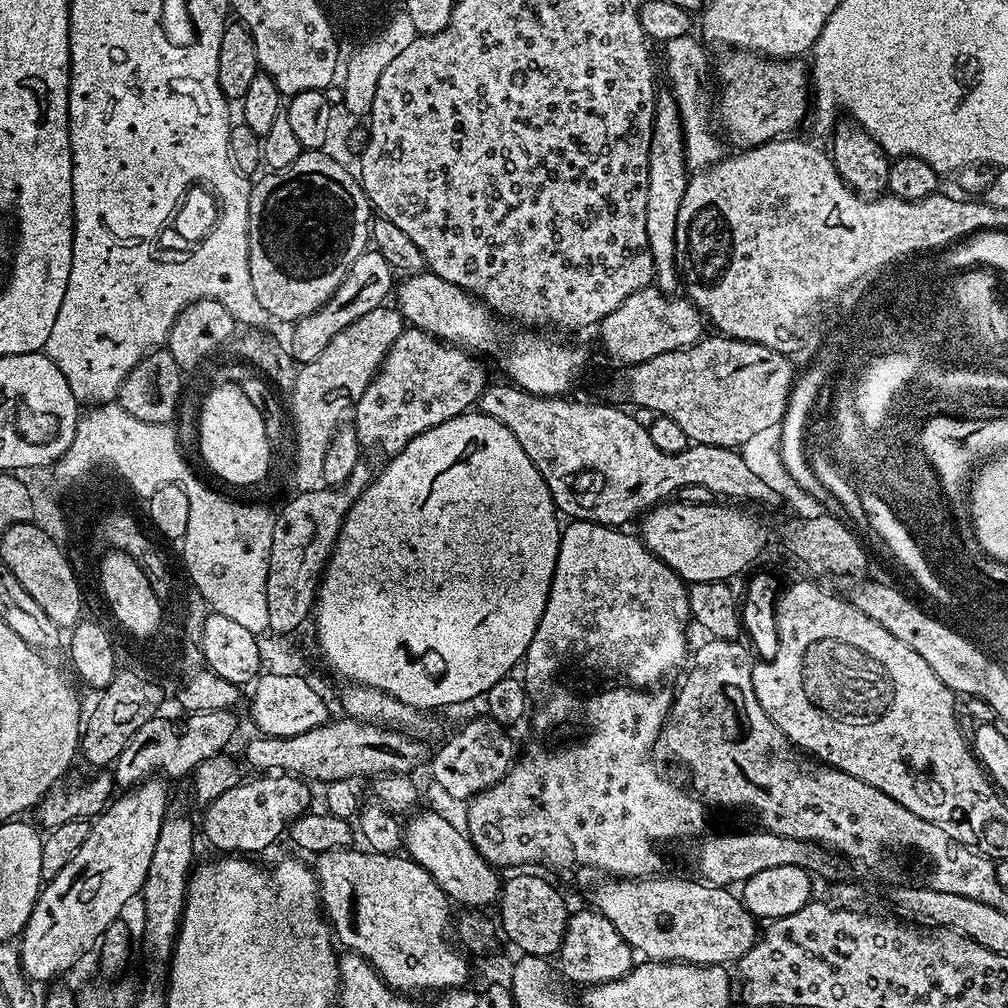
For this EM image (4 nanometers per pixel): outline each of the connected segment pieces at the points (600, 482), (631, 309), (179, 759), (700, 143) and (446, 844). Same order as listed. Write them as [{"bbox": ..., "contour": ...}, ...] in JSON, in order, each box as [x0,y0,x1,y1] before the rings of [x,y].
[{"bbox":[478,382,778,526],"contour":[[[503,382],[504,384],[489,383],[488,387],[481,393],[478,408],[485,416],[494,418],[498,422],[502,422],[502,426],[506,426],[506,430],[510,430],[510,434],[514,434],[514,438],[518,438],[518,446],[522,446],[522,450],[526,450],[526,458],[530,458],[530,462],[534,462],[534,466],[538,470],[538,474],[542,474],[542,478],[546,482],[546,486],[552,495],[552,502],[556,505],[561,513],[564,512],[568,518],[572,520],[589,520],[595,524],[607,524],[609,526],[624,526],[627,520],[635,521],[642,513],[651,509],[653,506],[667,501],[671,494],[679,493],[680,488],[686,486],[706,486],[716,498],[728,498],[724,496],[737,496],[740,500],[761,500],[764,504],[777,503],[778,497],[774,490],[770,490],[765,483],[758,478],[757,475],[750,470],[750,466],[746,466],[741,453],[735,448],[723,448],[722,446],[710,446],[709,444],[692,444],[686,450],[681,452],[663,452],[658,450],[658,446],[654,446],[654,442],[650,442],[650,434],[647,427],[642,423],[639,424],[631,411],[625,410],[620,406],[613,406],[607,402],[599,402],[600,404],[583,404],[580,400],[568,400],[572,398],[561,398],[559,396],[535,396],[526,390],[517,388],[511,382]]]},{"bbox":[598,286,706,365],"contour":[[[649,286],[630,294],[628,298],[616,310],[606,314],[606,318],[598,325],[600,340],[604,348],[616,360],[621,360],[621,365],[641,364],[650,358],[658,358],[658,354],[673,352],[679,348],[685,348],[691,344],[697,344],[706,332],[706,321],[704,316],[691,300],[683,295],[666,296],[655,286]]]},{"bbox":[114,710,236,790],"contour":[[[206,710],[185,715],[185,720],[163,720],[163,715],[158,714],[153,720],[146,722],[146,726],[142,726],[142,730],[138,730],[138,734],[130,738],[130,742],[126,742],[126,750],[122,750],[114,765],[115,783],[119,787],[121,784],[121,789],[127,790],[153,778],[184,775],[187,777],[204,759],[223,753],[227,749],[227,744],[236,736],[236,714],[232,710]]]},{"bbox":[663,34,726,170],"contour":[[[689,34],[682,38],[670,38],[663,41],[664,48],[664,68],[668,71],[667,87],[672,93],[672,97],[676,99],[676,105],[680,111],[682,118],[682,126],[684,127],[684,153],[688,159],[688,167],[692,170],[709,168],[711,164],[717,164],[725,155],[726,149],[720,145],[721,137],[712,133],[712,124],[714,128],[714,120],[708,117],[708,111],[713,111],[714,100],[708,97],[708,88],[704,85],[703,76],[710,72],[710,64],[708,68],[708,52],[703,48],[705,45],[701,43],[695,35]]]},{"bbox":[402,812,502,910],"contour":[[[419,812],[402,828],[402,844],[410,859],[426,869],[449,901],[457,900],[468,910],[484,910],[487,904],[495,905],[502,887],[501,877],[496,877],[497,869],[484,861],[467,835],[461,829],[459,832],[446,817],[436,812]]]}]

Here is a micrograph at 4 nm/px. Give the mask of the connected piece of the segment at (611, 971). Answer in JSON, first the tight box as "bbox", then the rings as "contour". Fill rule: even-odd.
{"bbox":[558,907,634,986],"contour":[[[591,907],[573,911],[566,922],[566,934],[558,953],[558,972],[565,981],[587,986],[622,978],[634,966],[634,949],[614,930],[614,922]],[[589,908],[589,909],[588,909]],[[564,976],[565,977],[564,977]]]}

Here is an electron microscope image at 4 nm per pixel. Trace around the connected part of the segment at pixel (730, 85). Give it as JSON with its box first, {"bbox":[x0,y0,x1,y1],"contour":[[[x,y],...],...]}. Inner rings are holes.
{"bbox":[714,51,810,146],"contour":[[[725,51],[714,76],[720,83],[718,124],[736,146],[755,146],[787,137],[810,112],[810,72],[800,58],[773,58],[755,52]]]}

